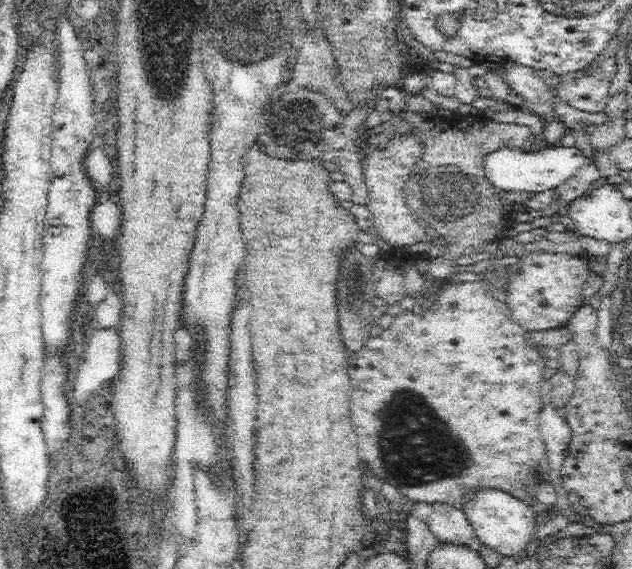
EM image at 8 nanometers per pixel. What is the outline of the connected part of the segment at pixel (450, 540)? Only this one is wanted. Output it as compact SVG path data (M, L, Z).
M443 503L432 504L432 512L427 520L429 530L443 545L467 547L477 551L483 544L462 509Z

